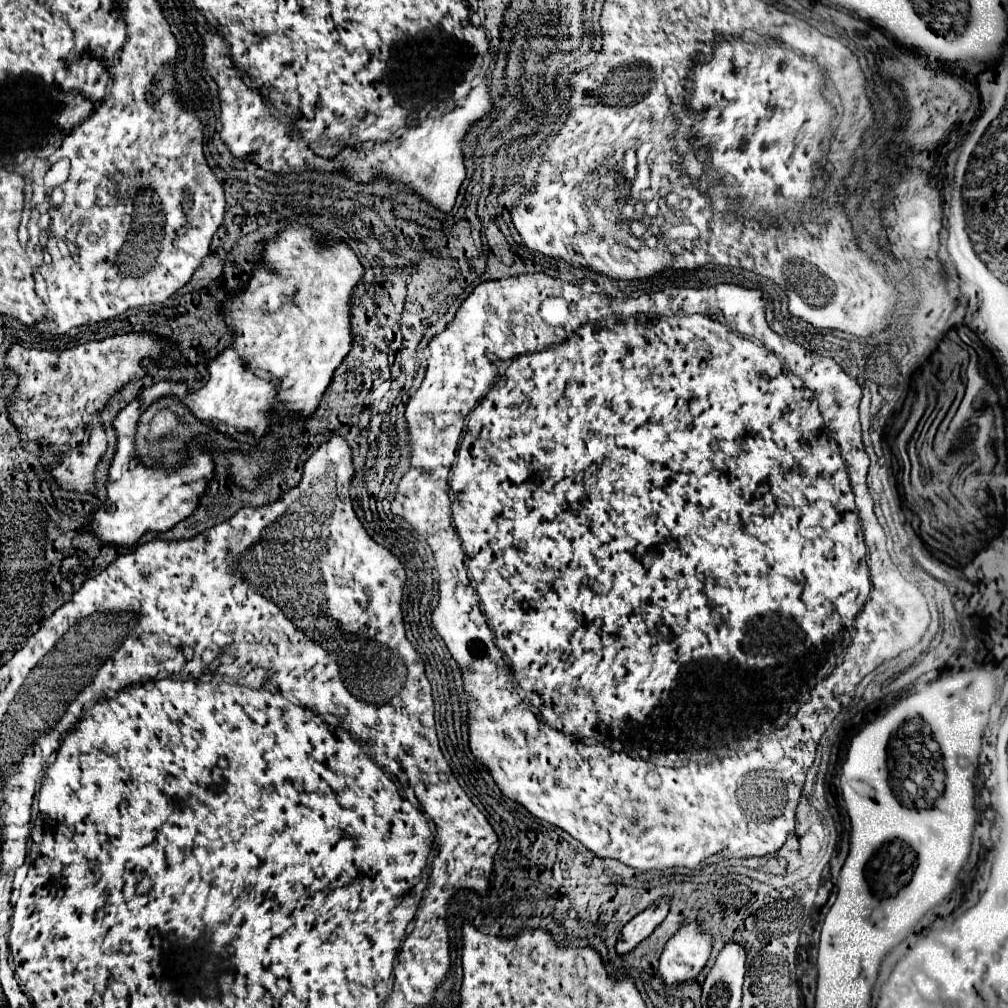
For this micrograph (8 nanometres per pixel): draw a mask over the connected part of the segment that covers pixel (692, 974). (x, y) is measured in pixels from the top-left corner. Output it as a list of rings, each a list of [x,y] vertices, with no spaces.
[[[684,925],[666,943],[660,957],[658,975],[666,987],[678,987],[688,979],[696,979],[704,969],[712,949],[712,937],[698,925]]]

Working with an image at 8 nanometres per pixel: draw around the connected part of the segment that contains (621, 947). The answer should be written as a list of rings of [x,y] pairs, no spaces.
[[[662,897],[660,901],[650,905],[646,911],[638,913],[632,921],[628,921],[616,941],[616,953],[626,955],[634,951],[664,921],[666,913],[668,913],[668,899]]]

